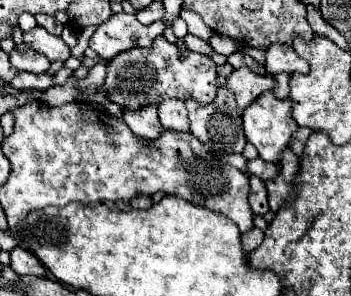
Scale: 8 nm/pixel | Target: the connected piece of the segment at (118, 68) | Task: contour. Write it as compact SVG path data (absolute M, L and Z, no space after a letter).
M156 37L154 43L146 49L132 49L116 55L108 61L108 75L106 75L106 89L114 103L124 107L144 107L150 103L160 105L168 97L188 99L196 97L200 103L210 103L218 91L218 73L216 65L210 57L194 53L194 51L180 51L174 43L166 41L164 37Z

